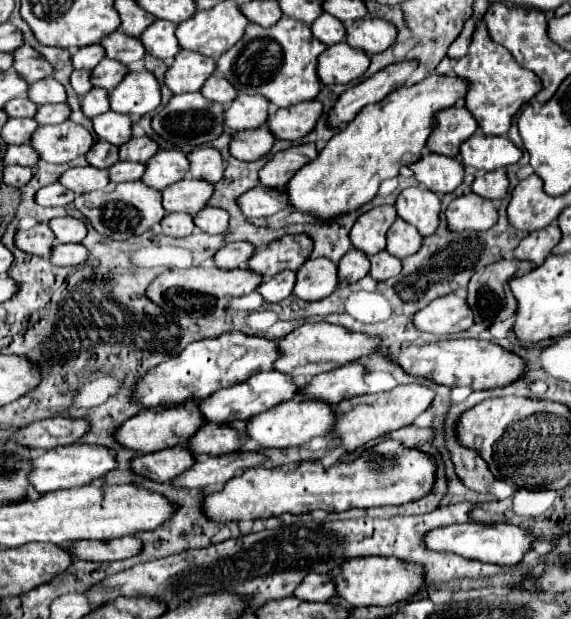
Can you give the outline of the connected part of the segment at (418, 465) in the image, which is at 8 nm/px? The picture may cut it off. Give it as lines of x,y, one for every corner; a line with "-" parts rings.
383,438
363,450
355,460
323,466
321,460
289,462
275,468
249,468
231,478
221,492
207,494
205,512
217,522
255,520
289,514
307,514
313,510
343,512
353,508
401,506
427,496
437,474
437,460
431,454
409,448
399,440

